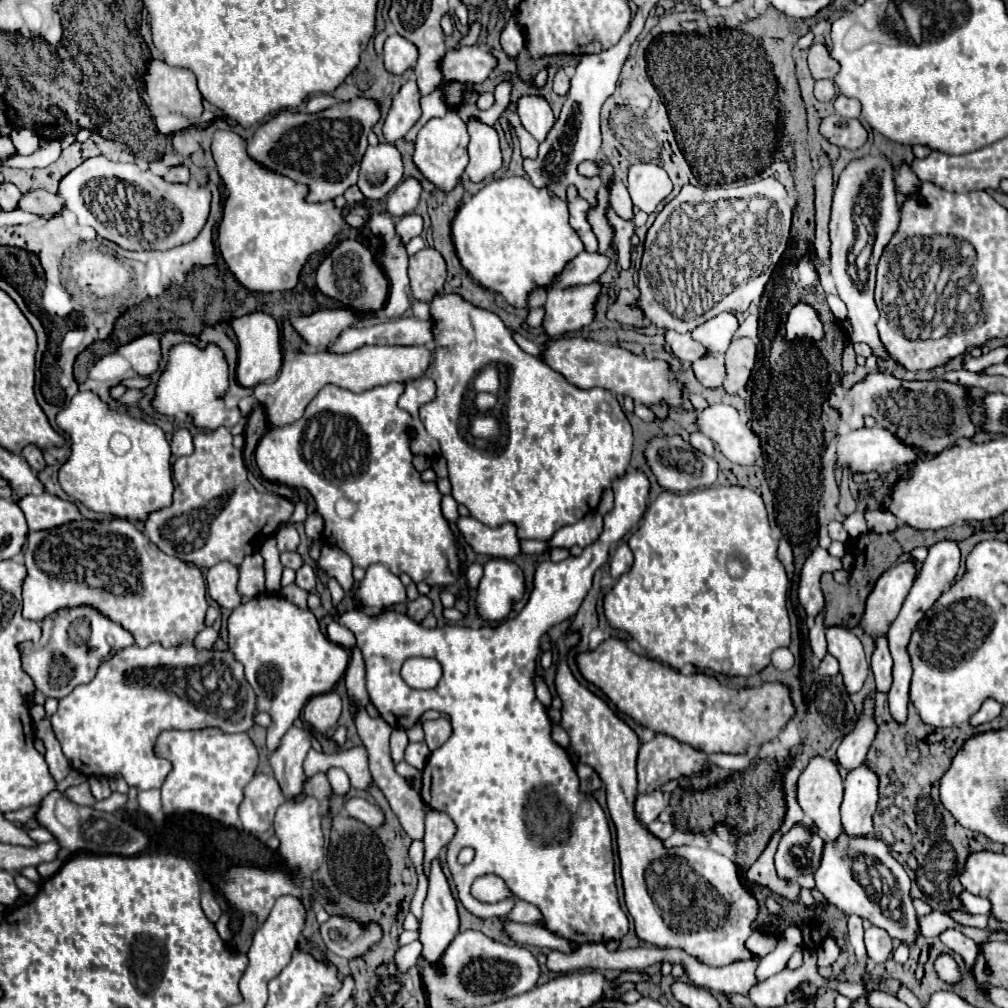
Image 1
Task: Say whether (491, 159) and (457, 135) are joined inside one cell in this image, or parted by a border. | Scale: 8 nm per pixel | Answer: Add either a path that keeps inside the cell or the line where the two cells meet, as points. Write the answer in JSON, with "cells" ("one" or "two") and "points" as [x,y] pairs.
{"cells":"two","points":[[464,177],[465,168],[467,167],[469,161],[469,155],[467,150],[469,145],[469,133],[467,130],[466,122]]}

